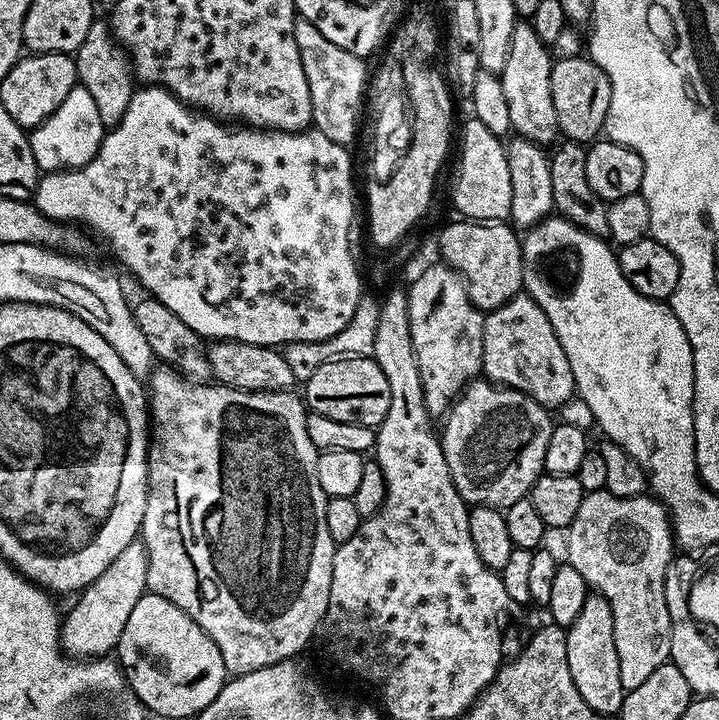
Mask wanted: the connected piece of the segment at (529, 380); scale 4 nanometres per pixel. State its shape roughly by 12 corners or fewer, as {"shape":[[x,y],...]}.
{"shape":[[534,298],[484,317],[482,372],[549,410],[576,392]]}

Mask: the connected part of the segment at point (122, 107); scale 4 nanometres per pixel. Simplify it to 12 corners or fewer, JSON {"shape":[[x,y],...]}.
{"shape":[[93,19],[74,59],[105,129],[134,91],[131,59],[107,19]]}

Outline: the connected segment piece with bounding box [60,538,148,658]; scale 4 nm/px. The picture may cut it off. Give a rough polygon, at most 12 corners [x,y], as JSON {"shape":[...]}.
{"shape":[[131,540],[63,617],[73,658],[115,653],[146,594],[148,555]]}

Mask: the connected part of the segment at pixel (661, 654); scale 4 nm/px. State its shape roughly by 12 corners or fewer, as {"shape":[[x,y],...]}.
{"shape":[[589,492],[566,562],[614,616],[634,690],[670,660],[667,508]]}

